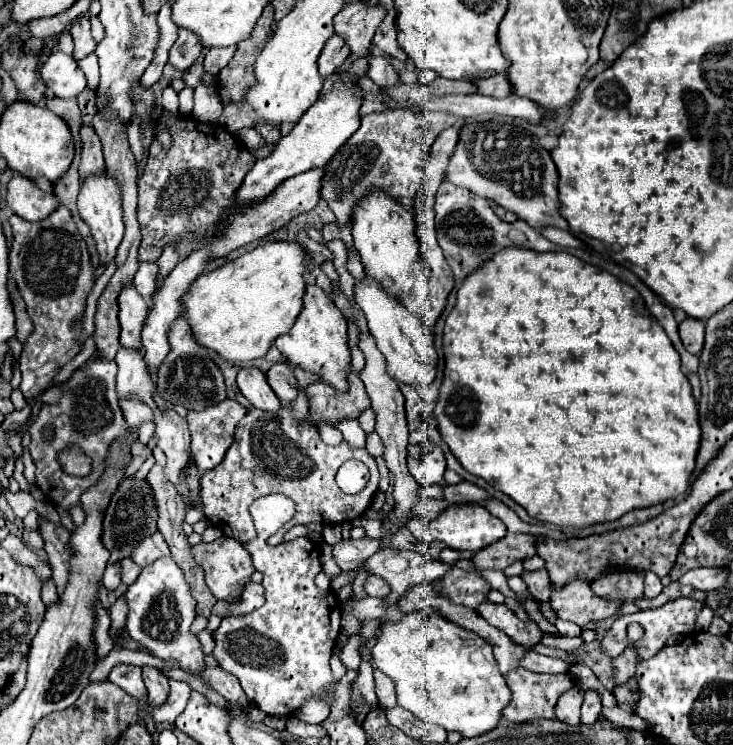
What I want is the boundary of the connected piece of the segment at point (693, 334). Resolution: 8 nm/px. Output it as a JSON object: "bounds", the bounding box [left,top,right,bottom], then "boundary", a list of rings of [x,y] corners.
{"bounds":[680,319,704,355],"boundary":[[[684,319],[680,323],[680,339],[688,353],[700,355],[704,347],[704,321],[700,319]]]}

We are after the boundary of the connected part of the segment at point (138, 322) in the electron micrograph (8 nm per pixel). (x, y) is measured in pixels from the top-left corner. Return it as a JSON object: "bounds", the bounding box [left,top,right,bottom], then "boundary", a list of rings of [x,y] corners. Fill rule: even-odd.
{"bounds":[118,283,148,349],"boundary":[[[130,283],[130,287],[124,287],[118,297],[118,319],[120,319],[120,343],[122,347],[136,347],[140,349],[140,331],[144,325],[144,319],[148,315],[146,299],[136,291],[136,287]]]}

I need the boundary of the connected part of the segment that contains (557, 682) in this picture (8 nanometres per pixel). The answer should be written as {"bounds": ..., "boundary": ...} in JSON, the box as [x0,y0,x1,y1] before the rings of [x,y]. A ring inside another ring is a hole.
{"bounds":[502,669,574,723],"boundary":[[[518,669],[506,673],[506,683],[512,691],[512,701],[504,707],[502,715],[512,723],[522,723],[534,717],[554,717],[558,697],[574,683],[570,675],[542,675]]]}

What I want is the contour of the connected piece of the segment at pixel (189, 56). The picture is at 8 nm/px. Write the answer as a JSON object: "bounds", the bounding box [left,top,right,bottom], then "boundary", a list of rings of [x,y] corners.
{"bounds":[168,29,202,71],"boundary":[[[180,29],[178,39],[170,49],[168,63],[174,65],[178,71],[186,71],[196,63],[200,53],[202,53],[202,45],[198,43],[198,37],[186,29]]]}

